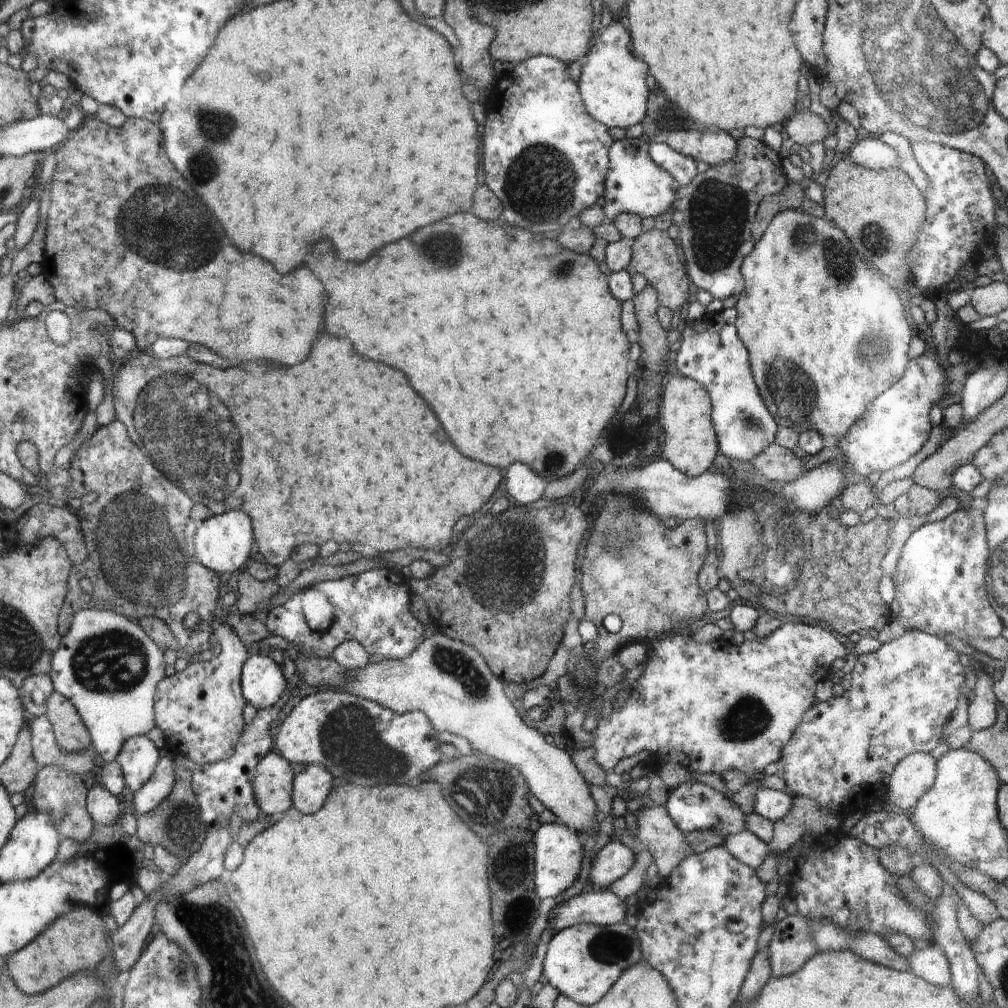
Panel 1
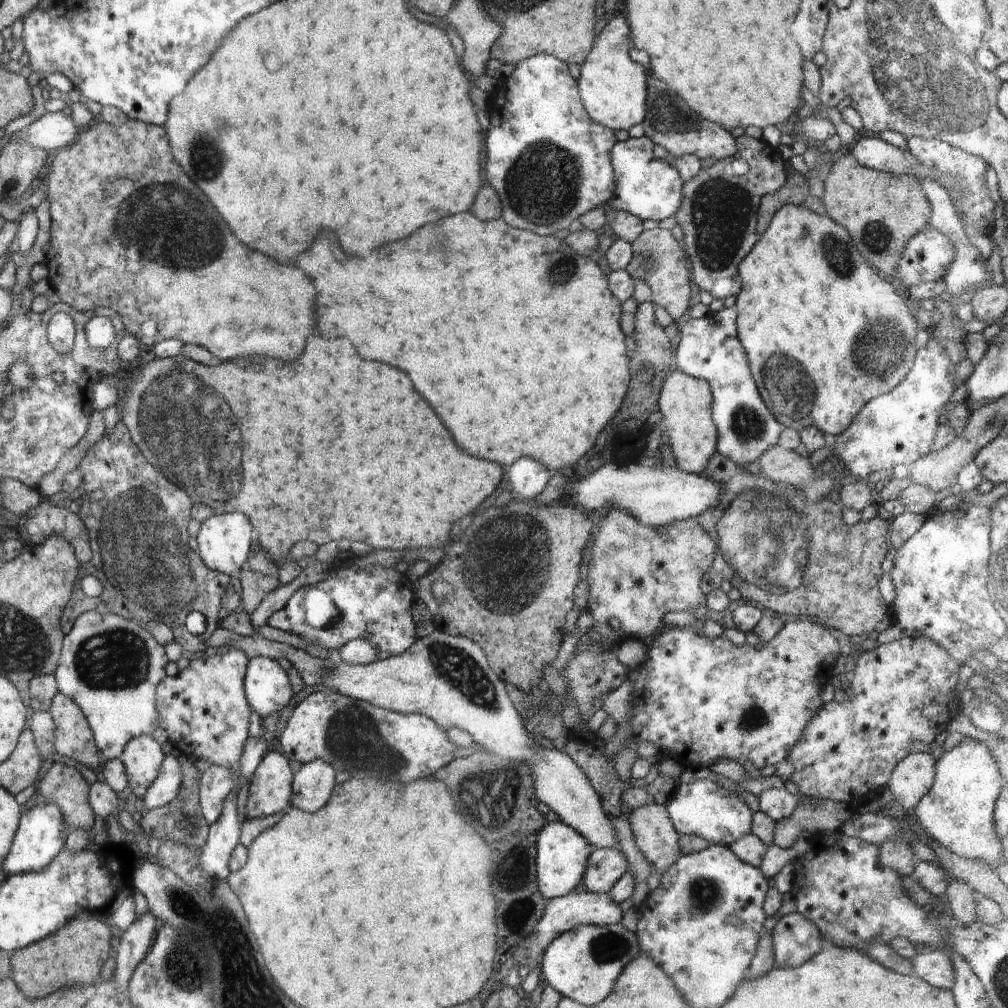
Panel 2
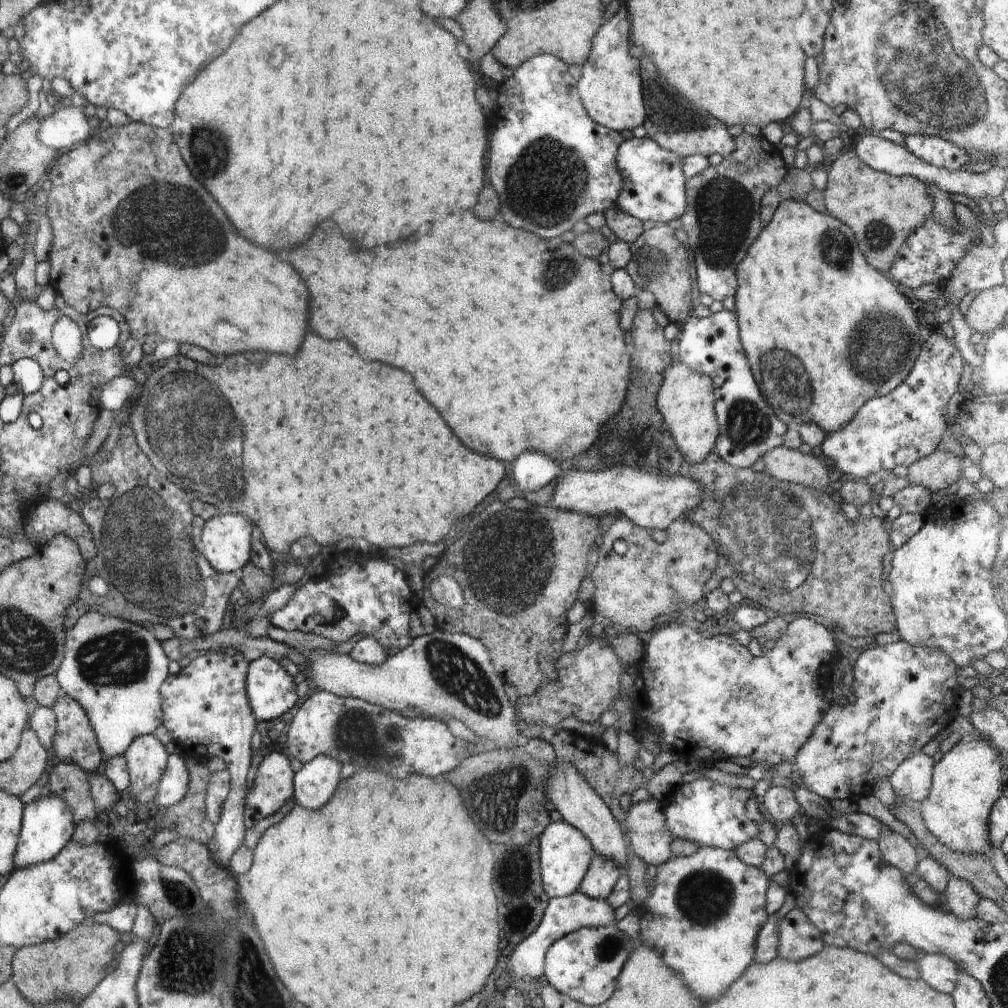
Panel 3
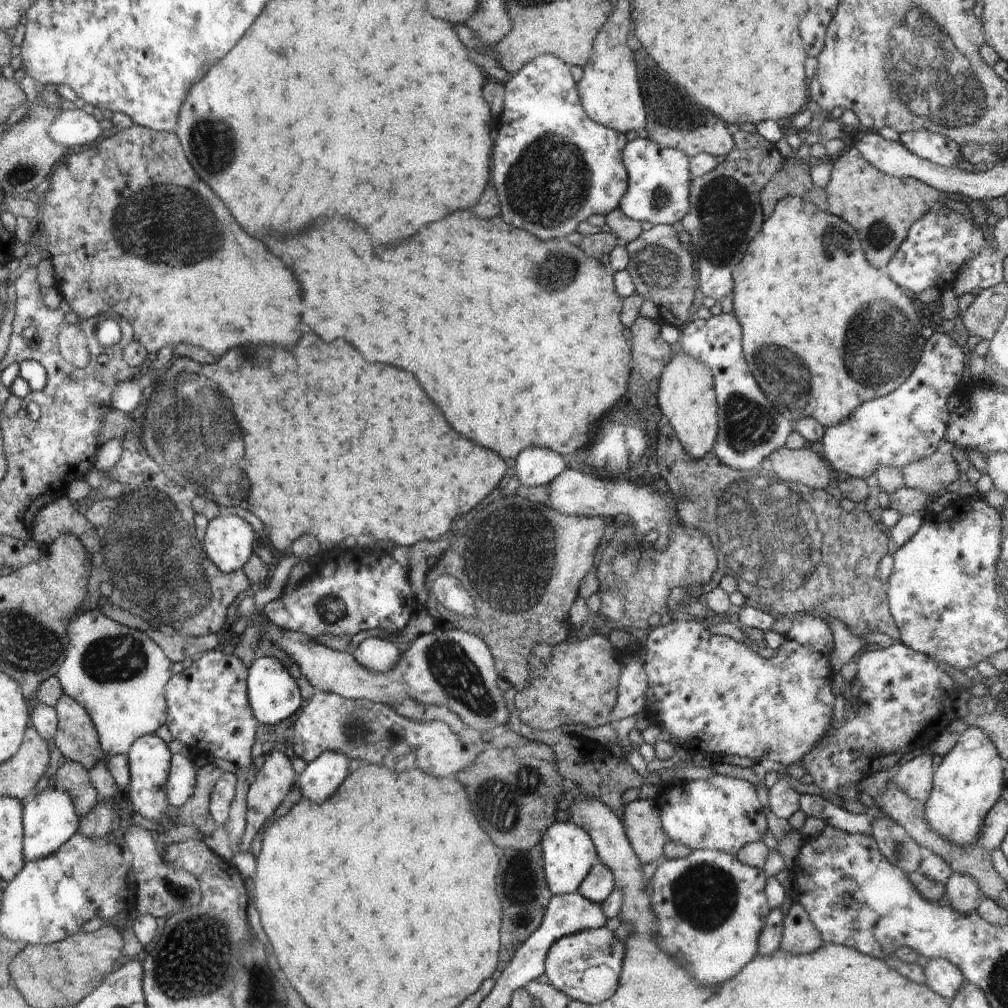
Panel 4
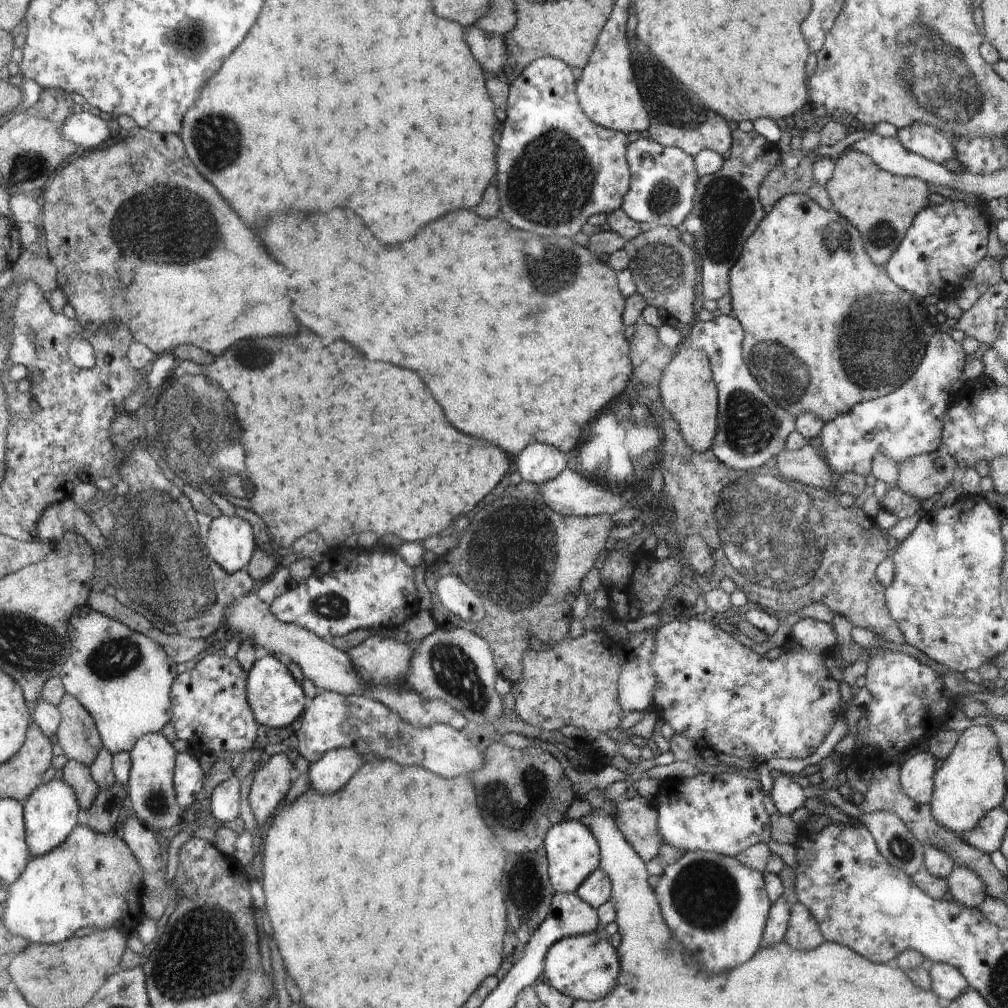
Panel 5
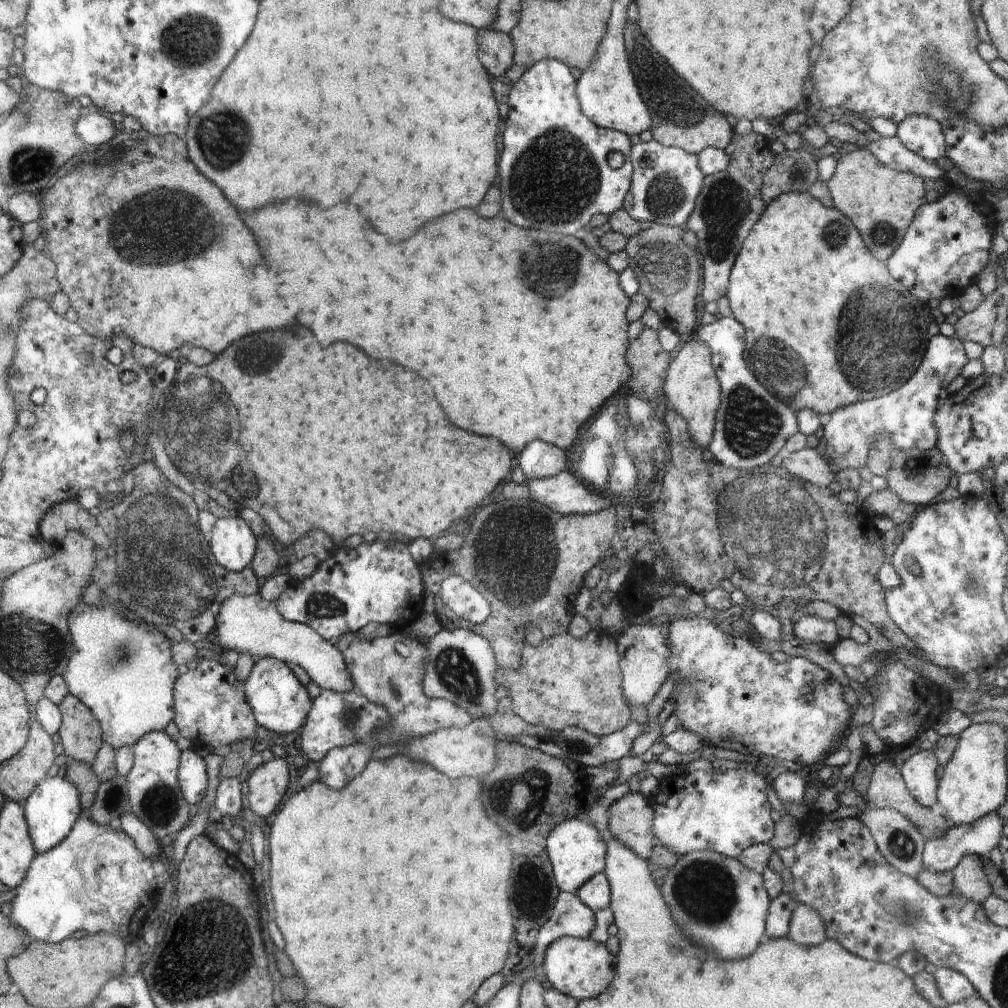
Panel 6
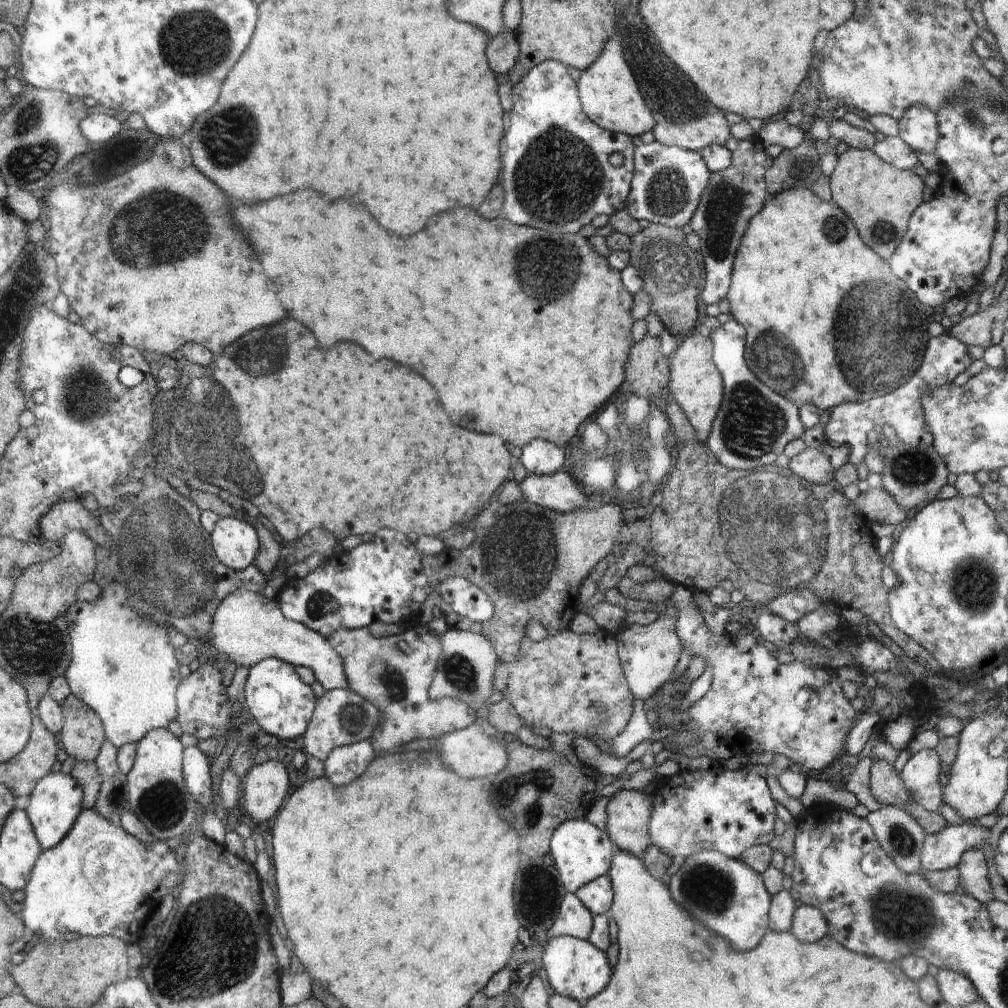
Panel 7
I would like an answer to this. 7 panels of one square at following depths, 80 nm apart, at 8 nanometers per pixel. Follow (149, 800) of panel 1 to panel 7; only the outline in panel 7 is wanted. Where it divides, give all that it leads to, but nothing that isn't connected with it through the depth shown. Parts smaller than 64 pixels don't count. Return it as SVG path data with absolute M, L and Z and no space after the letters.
M189 746L184 755L184 780L193 799L204 808L214 806L210 790L210 762L198 746Z

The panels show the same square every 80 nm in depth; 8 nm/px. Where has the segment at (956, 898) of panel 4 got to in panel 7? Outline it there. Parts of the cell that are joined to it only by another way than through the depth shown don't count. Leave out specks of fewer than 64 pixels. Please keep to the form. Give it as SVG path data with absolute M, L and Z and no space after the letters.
M972 848L964 852L957 868L959 884L965 893L987 906L994 898L988 879L987 862L981 848Z

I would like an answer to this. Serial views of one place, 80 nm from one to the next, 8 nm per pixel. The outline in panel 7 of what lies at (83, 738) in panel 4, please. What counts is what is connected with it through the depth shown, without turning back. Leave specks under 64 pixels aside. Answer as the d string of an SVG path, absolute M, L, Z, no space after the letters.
M68 695L62 704L65 723L61 744L76 761L95 762L107 741L103 721L95 709L76 695Z

